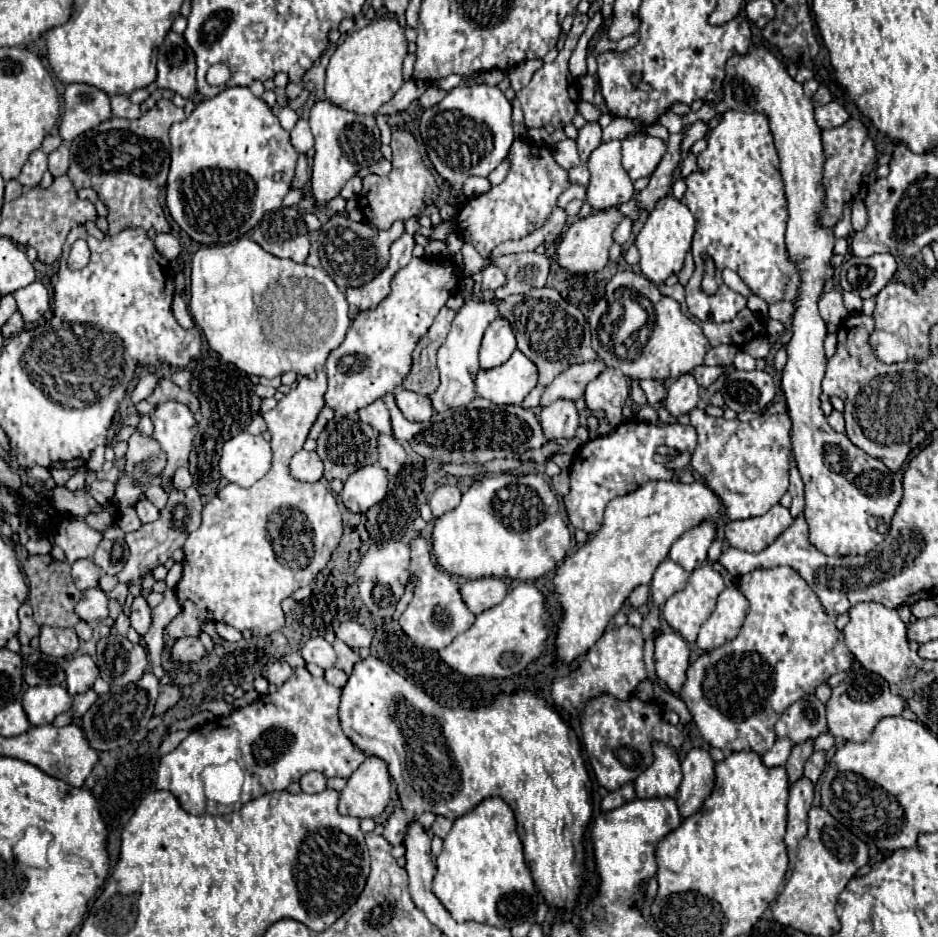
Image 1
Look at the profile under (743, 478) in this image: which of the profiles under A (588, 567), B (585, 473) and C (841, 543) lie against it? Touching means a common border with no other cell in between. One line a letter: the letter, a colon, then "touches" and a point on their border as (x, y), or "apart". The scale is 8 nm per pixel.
A: touches (712, 491)
B: touches (696, 435)
C: touches (790, 432)

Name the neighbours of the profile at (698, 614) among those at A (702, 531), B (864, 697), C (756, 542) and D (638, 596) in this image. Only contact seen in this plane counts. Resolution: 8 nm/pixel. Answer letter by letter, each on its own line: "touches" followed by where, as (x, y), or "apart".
A: touches (700, 566)
B: apart
C: apart
D: apart

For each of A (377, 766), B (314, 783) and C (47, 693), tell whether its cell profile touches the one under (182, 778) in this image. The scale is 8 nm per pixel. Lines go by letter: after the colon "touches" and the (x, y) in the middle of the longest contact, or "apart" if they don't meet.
A: touches (356, 769)
B: touches (314, 771)
C: apart

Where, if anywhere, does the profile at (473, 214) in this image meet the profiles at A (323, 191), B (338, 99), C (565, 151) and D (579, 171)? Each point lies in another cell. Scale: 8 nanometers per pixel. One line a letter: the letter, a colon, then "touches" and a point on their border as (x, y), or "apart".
A: apart
B: apart
C: touches (558, 163)
D: touches (568, 178)

